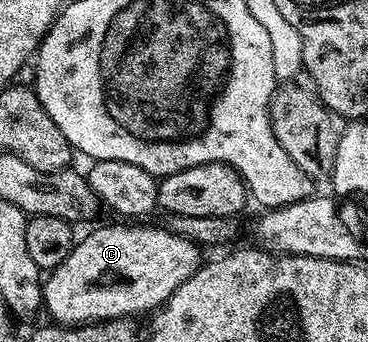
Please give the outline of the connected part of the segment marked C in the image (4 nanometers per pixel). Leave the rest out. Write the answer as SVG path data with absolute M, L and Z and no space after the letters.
M97 227L90 235L74 242L71 253L63 265L48 272L43 283L43 307L54 324L84 325L87 323L106 323L108 319L127 319L138 317L146 311L152 313L166 303L202 266L202 248L191 239L184 239L175 233L157 227Z

